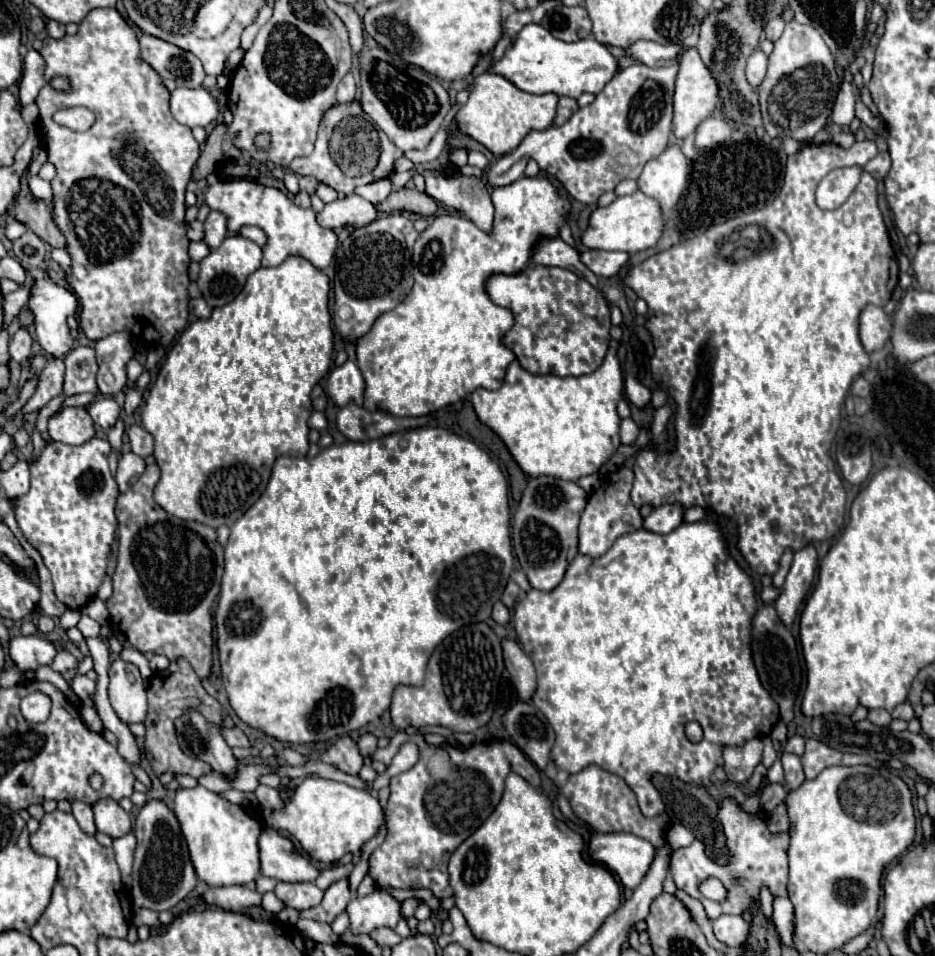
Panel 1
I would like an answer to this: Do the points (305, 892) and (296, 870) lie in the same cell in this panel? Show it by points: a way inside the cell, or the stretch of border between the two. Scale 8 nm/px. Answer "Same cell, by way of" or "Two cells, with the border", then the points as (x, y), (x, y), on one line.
Two cells, with the border (278, 881), (290, 883), (315, 883)

